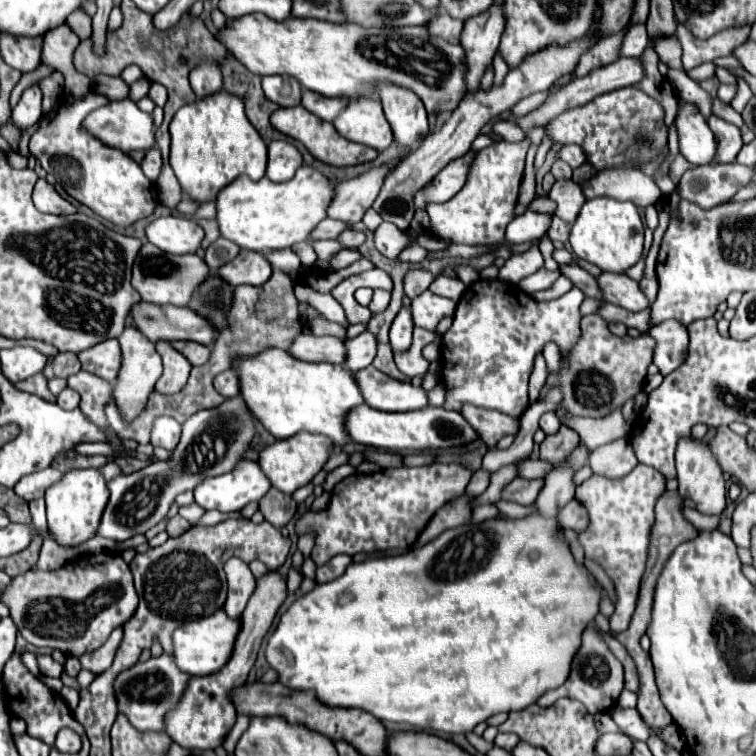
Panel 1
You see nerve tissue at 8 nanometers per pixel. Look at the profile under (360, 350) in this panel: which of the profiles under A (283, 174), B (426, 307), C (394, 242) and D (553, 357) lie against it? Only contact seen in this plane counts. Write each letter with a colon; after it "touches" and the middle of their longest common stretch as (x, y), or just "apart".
A: apart
B: apart
C: apart
D: apart

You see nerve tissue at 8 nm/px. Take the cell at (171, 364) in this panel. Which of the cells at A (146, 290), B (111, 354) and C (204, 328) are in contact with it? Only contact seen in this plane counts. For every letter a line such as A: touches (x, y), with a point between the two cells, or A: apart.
A: apart
B: apart
C: touches (165, 339)

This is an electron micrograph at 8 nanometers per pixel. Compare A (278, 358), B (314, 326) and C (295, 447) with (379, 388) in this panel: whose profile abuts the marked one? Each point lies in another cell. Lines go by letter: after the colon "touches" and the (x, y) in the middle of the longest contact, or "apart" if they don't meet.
A: touches (360, 390)
B: apart
C: apart

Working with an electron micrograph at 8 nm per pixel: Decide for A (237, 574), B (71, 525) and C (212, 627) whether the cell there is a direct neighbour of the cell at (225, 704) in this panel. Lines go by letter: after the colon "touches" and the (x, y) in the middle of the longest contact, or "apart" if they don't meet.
A: touches (248, 601)
B: apart
C: touches (226, 659)

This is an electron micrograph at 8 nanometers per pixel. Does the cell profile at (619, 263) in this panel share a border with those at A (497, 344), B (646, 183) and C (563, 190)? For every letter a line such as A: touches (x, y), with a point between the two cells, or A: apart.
A: apart
B: touches (616, 198)
C: touches (578, 212)

